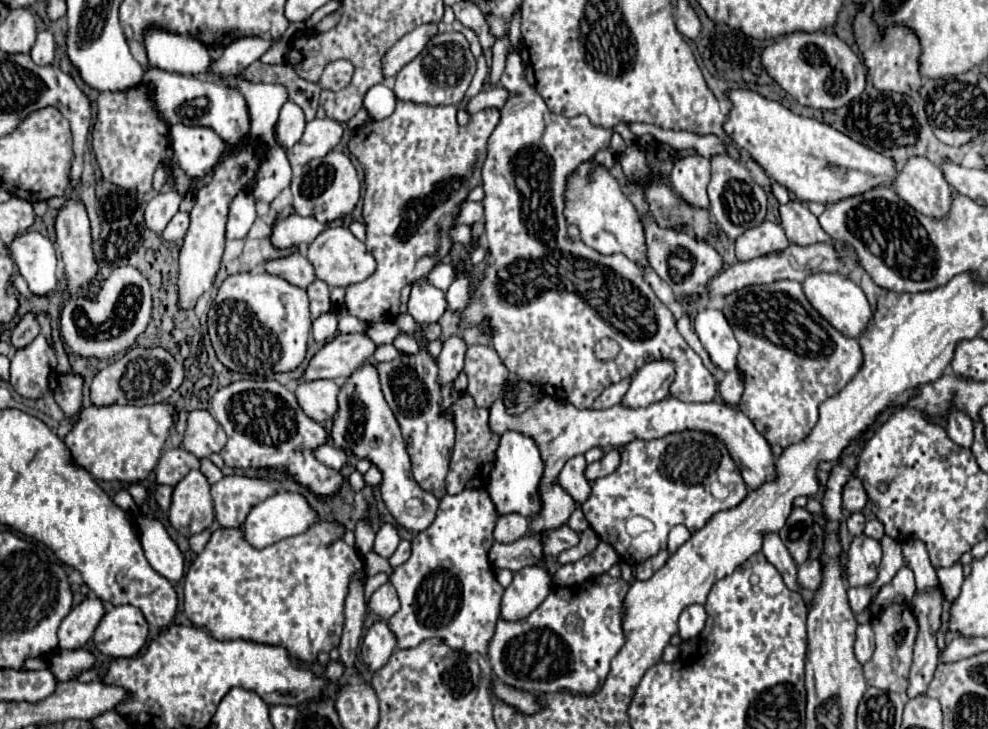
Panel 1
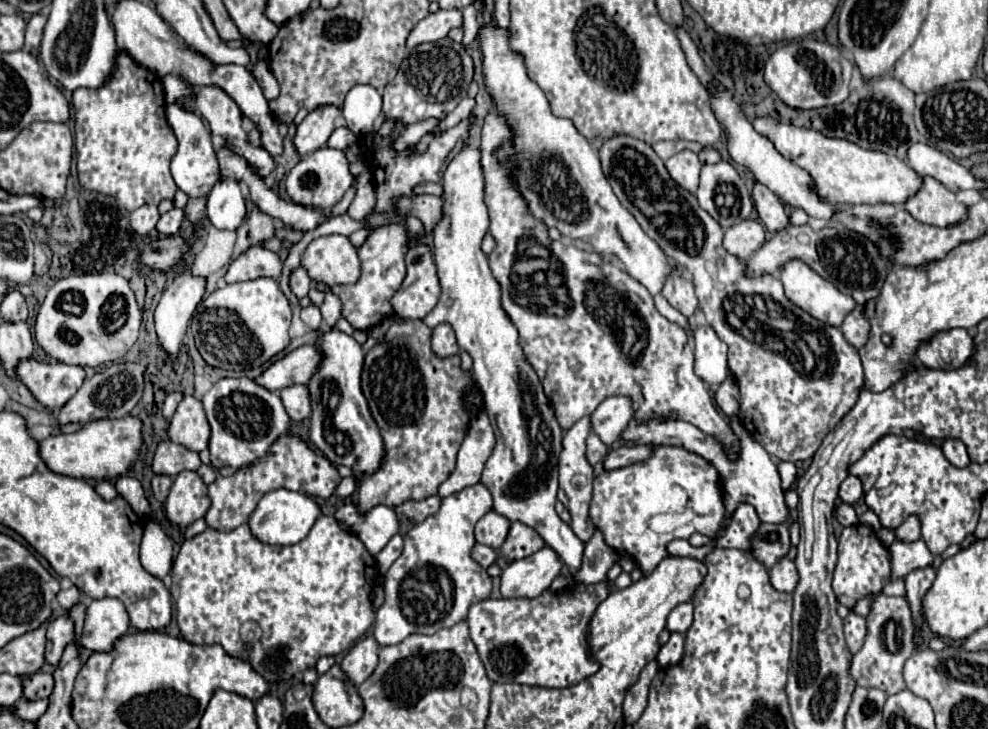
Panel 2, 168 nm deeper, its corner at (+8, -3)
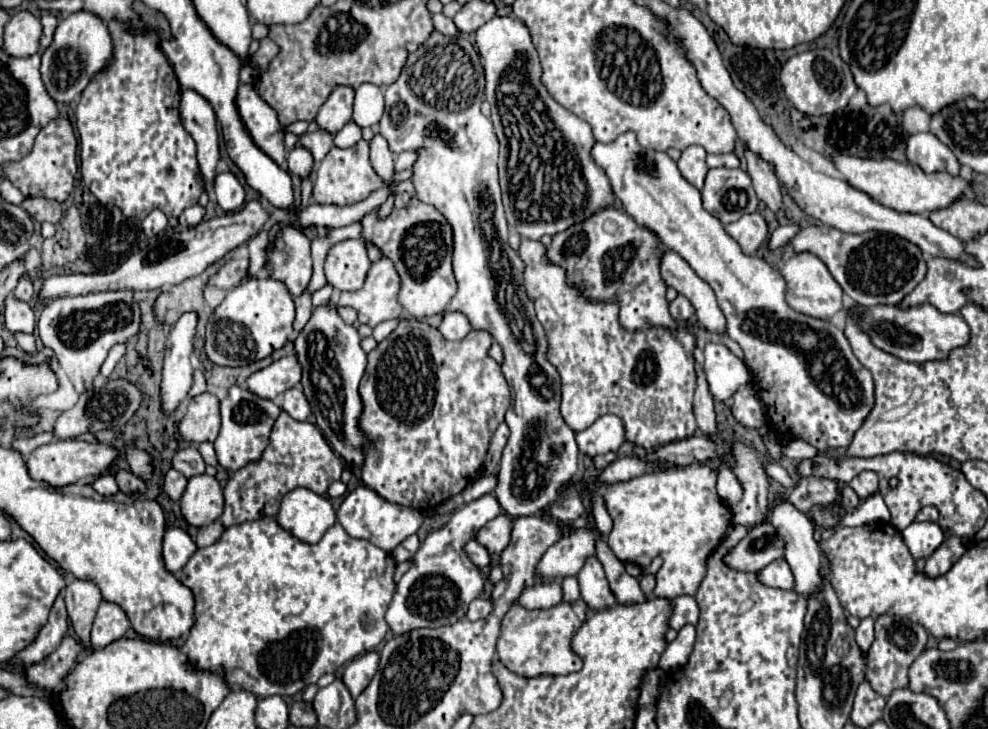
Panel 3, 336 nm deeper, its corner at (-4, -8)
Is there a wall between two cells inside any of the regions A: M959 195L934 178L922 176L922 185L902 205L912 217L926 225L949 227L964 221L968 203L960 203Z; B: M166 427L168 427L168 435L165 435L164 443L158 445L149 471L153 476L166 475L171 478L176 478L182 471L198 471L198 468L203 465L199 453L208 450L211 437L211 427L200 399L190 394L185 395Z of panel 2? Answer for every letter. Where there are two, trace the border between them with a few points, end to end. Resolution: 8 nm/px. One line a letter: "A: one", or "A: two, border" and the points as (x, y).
A: one
B: two, border (165, 438), (182, 445), (198, 453)

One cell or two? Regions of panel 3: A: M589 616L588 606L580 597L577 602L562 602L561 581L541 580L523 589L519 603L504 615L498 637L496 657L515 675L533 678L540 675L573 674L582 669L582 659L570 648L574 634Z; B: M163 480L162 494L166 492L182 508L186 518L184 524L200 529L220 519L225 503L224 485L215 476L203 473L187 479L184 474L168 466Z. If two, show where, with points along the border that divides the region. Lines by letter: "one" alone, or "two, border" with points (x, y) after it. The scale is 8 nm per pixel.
A: two, border (561, 602), (545, 609), (527, 609), (518, 603)
B: two, border (188, 479), (183, 491), (177, 503)

